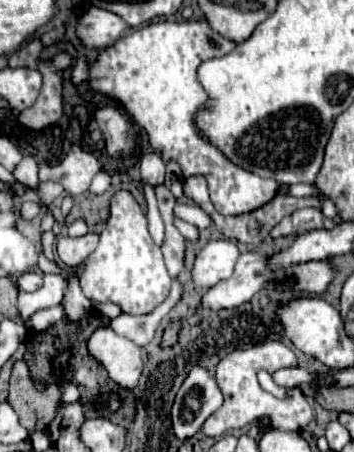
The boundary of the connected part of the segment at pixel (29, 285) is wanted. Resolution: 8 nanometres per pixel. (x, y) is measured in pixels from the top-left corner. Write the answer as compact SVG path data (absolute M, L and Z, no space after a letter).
M24 273L16 279L16 285L20 291L36 291L42 285L42 277L38 273Z

